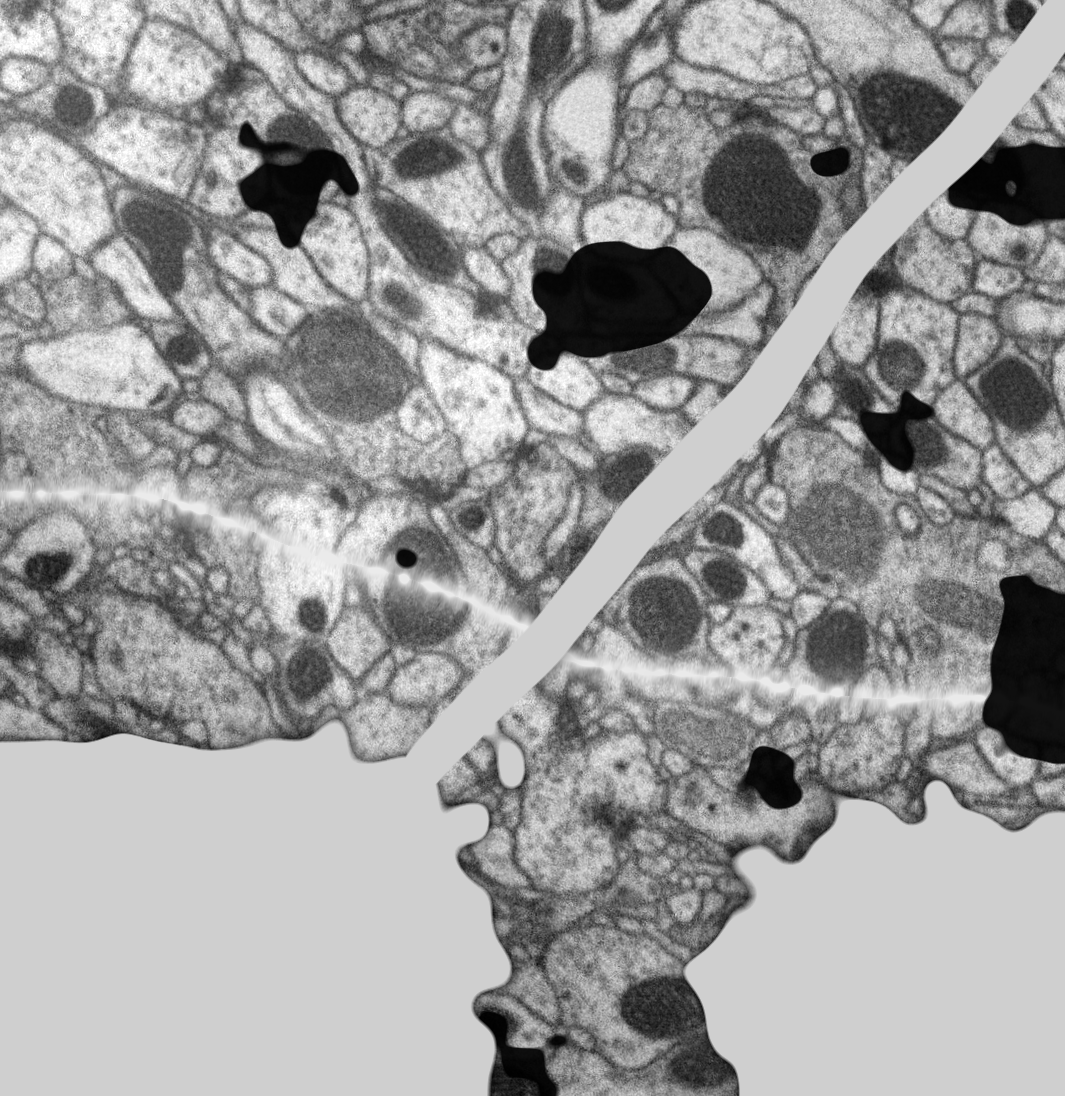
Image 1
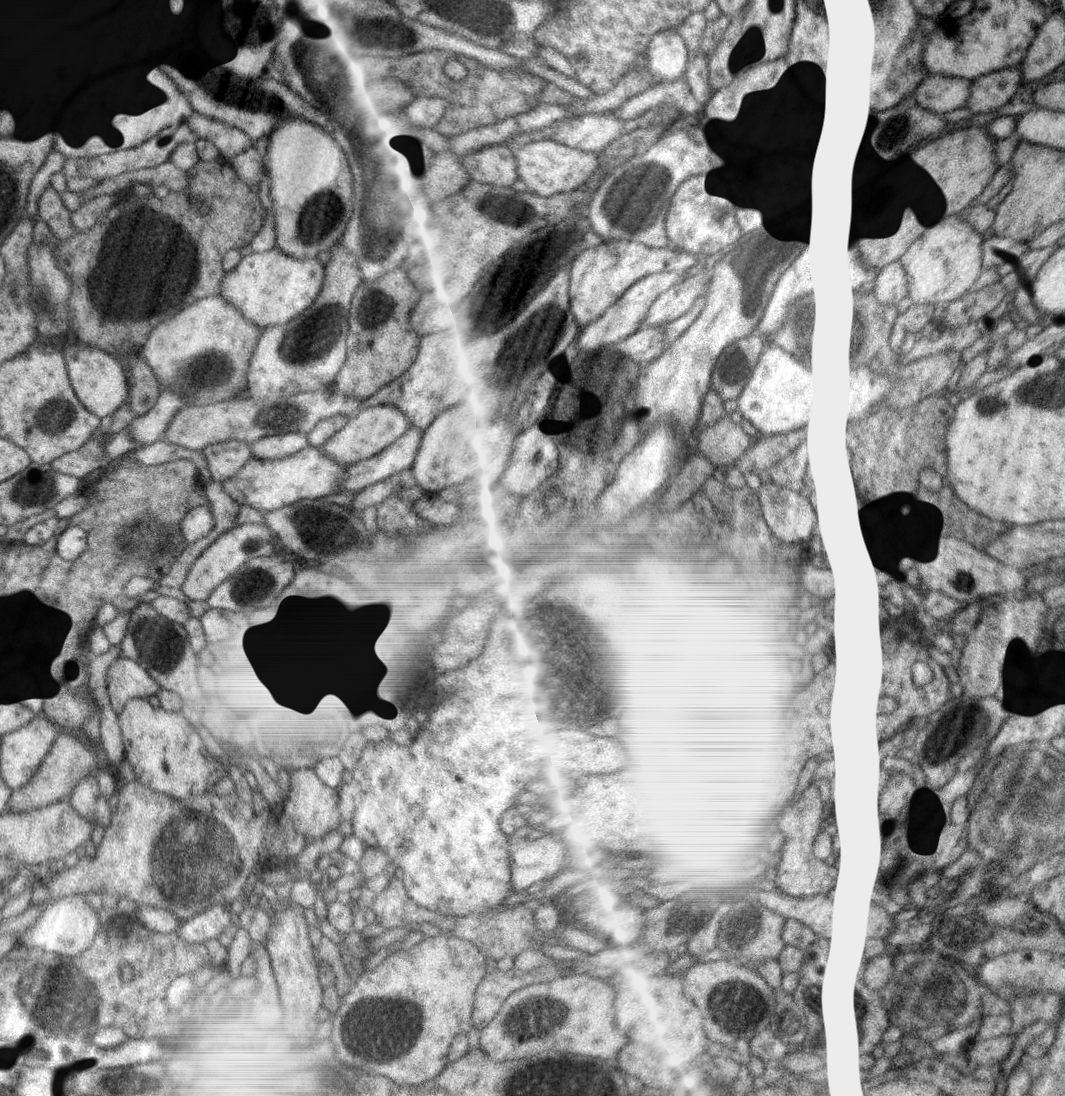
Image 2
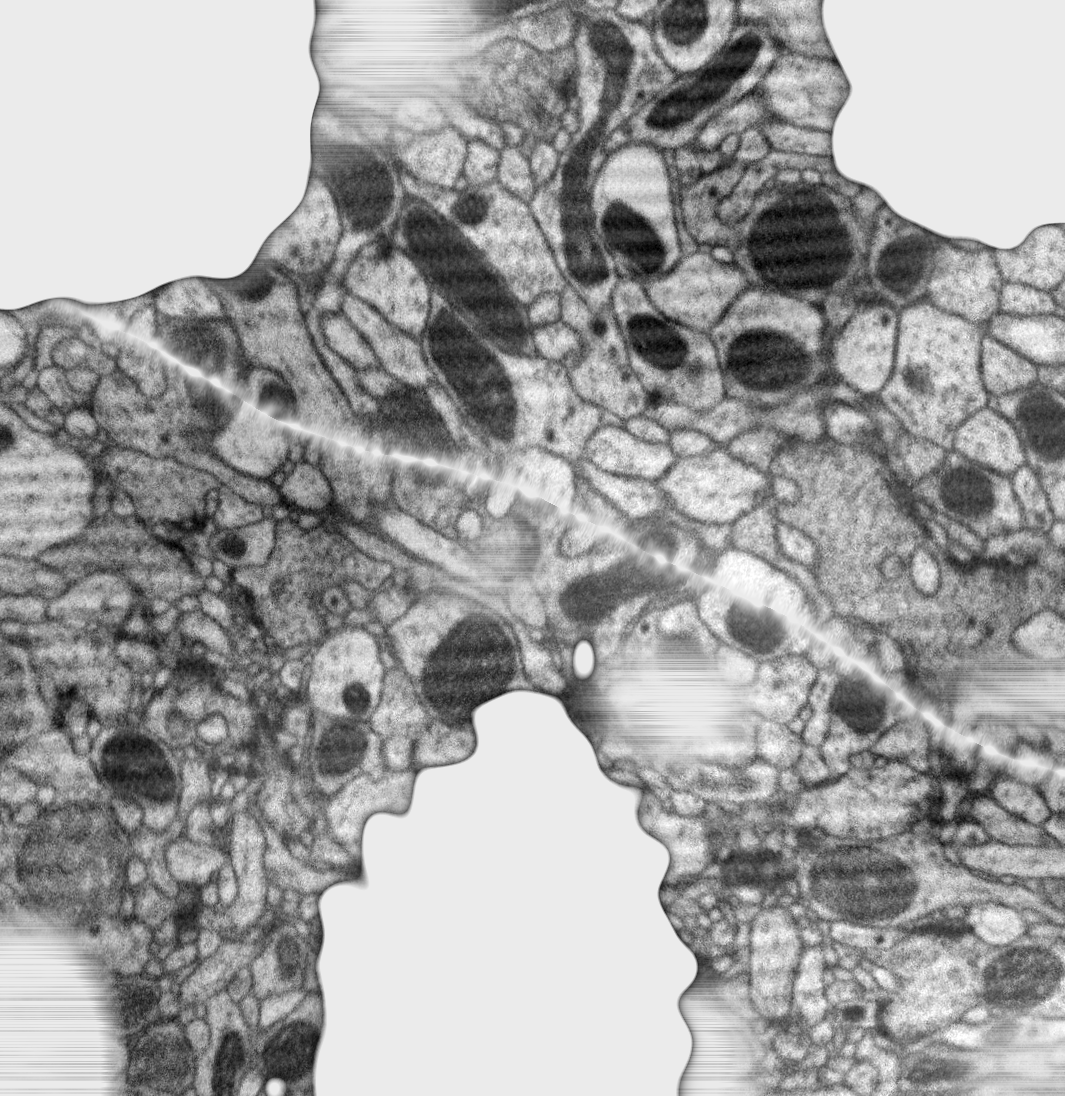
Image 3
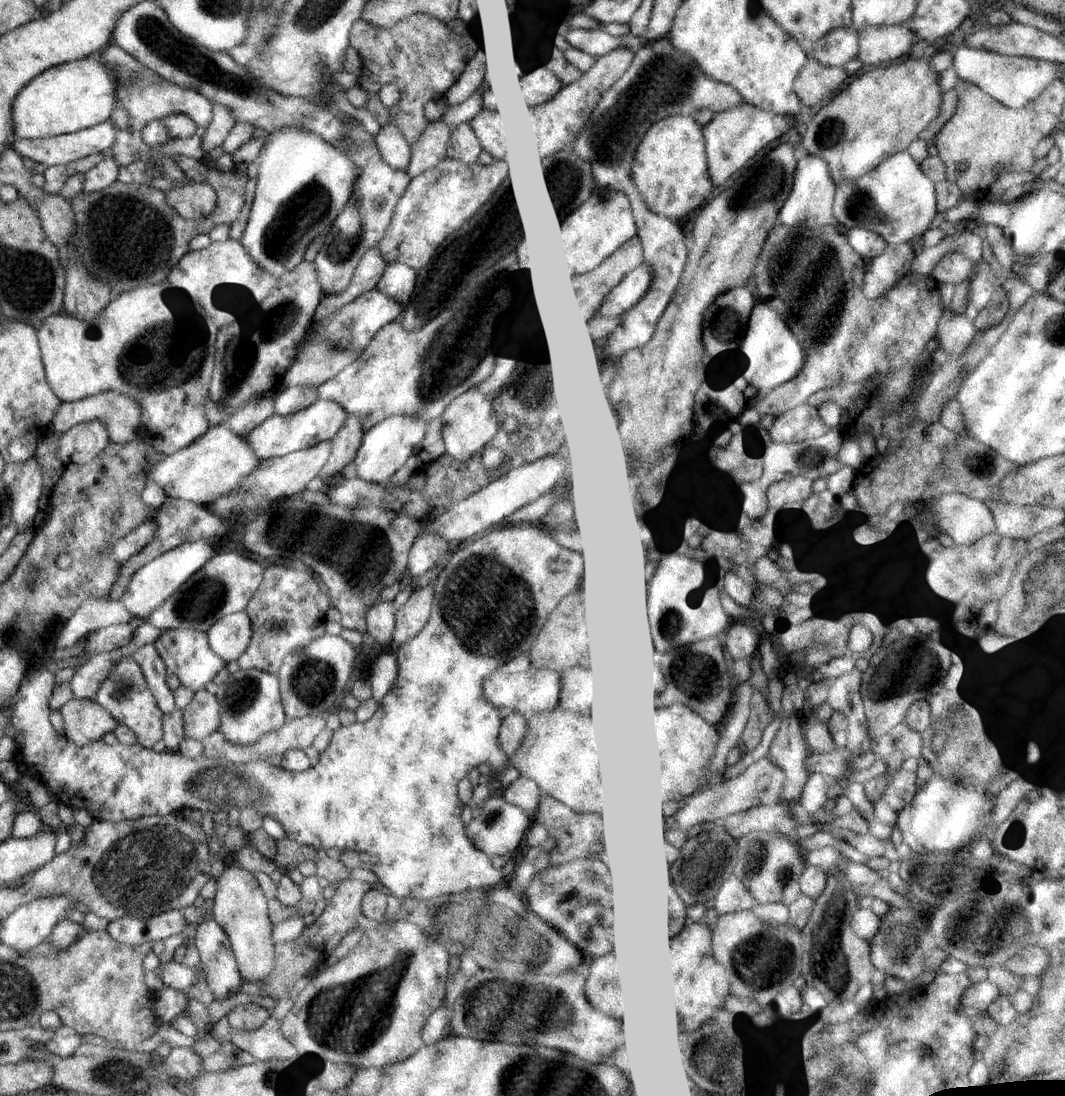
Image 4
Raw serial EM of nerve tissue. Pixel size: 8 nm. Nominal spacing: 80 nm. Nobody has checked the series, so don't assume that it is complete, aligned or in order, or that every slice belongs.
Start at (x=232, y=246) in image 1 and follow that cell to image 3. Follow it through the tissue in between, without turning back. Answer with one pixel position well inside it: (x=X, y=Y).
(x=339, y=334)

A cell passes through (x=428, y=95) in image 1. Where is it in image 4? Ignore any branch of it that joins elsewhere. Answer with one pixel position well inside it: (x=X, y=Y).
(x=462, y=147)

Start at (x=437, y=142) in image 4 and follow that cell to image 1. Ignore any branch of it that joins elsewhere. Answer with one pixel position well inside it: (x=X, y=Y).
(x=470, y=125)

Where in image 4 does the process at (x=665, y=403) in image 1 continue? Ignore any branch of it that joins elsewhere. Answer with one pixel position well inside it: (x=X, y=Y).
(x=243, y=421)

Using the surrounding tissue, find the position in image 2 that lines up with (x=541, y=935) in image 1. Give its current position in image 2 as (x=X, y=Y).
(x=484, y=942)

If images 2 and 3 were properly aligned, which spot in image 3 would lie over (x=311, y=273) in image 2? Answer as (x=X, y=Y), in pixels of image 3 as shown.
(x=650, y=280)

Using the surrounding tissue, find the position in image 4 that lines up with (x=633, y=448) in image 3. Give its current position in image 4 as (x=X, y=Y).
(x=301, y=420)

